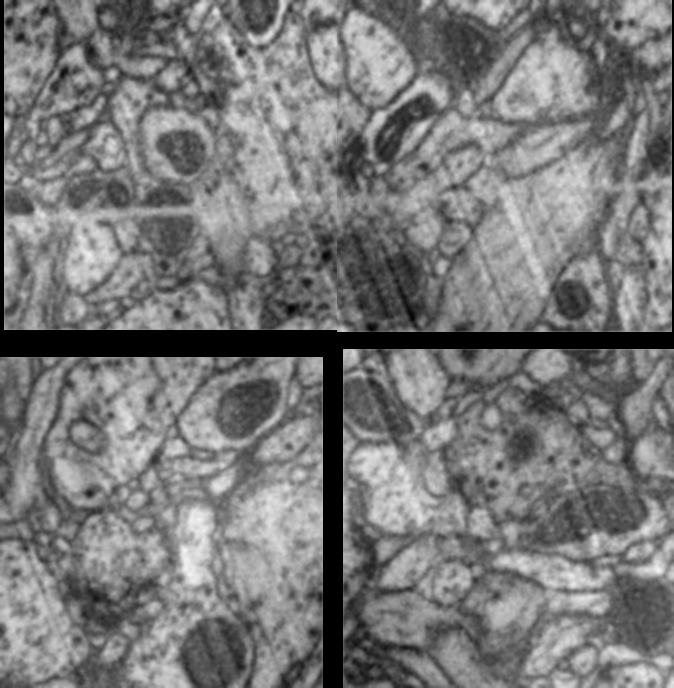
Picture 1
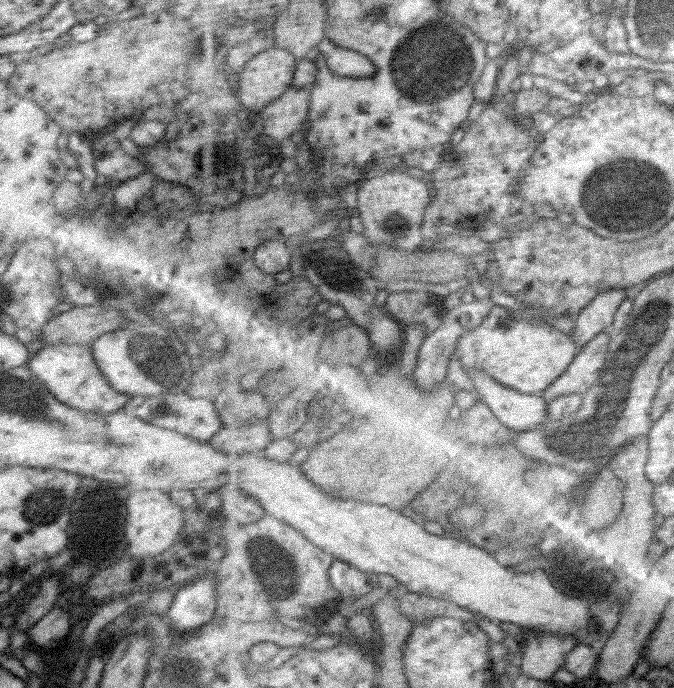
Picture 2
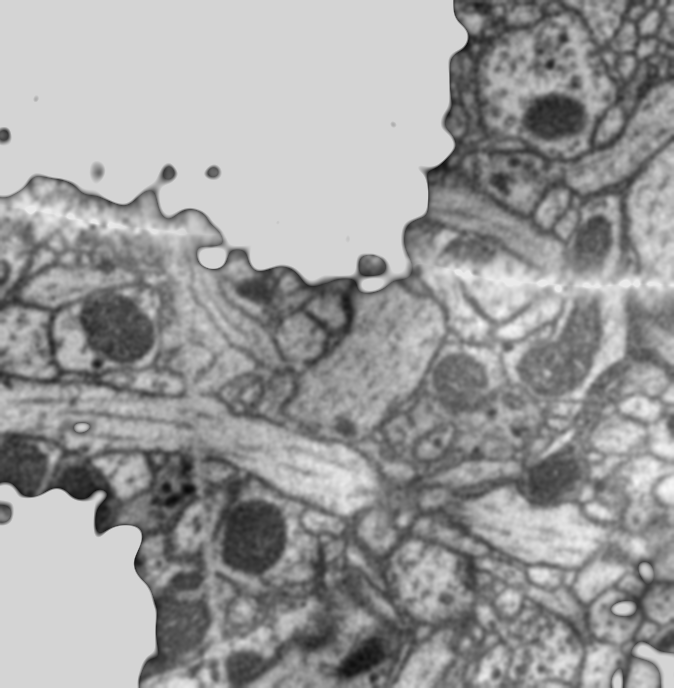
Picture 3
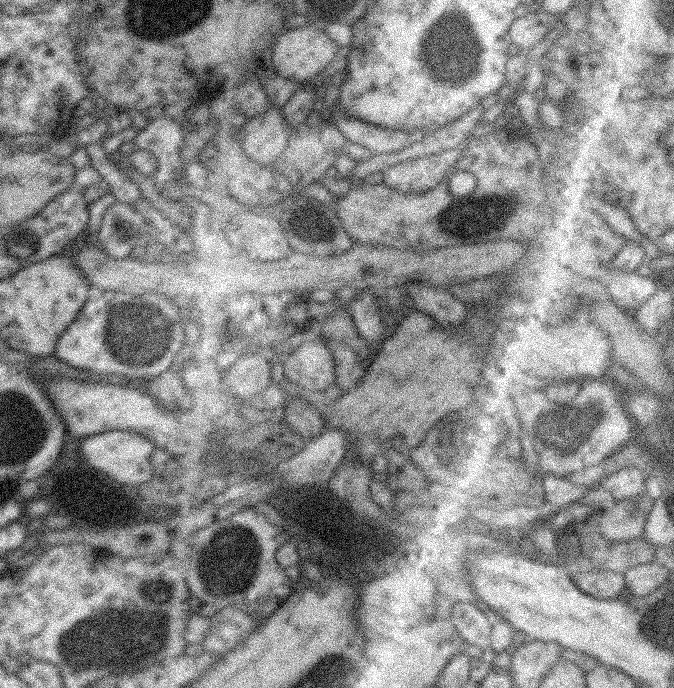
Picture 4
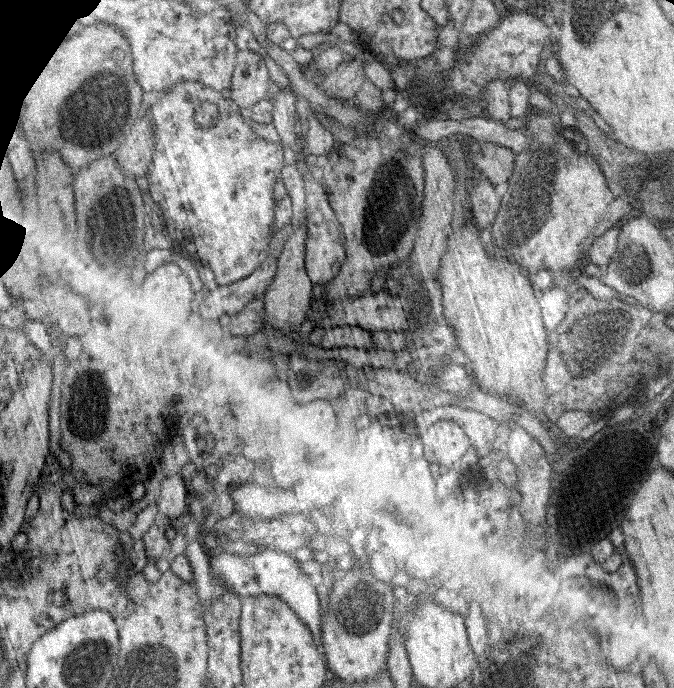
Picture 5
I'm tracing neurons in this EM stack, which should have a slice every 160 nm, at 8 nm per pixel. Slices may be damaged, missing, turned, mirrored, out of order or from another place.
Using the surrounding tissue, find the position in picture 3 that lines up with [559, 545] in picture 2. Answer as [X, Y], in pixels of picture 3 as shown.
[526, 467]

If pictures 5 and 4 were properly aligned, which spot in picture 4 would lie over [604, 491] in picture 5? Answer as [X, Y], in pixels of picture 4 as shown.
[336, 531]

